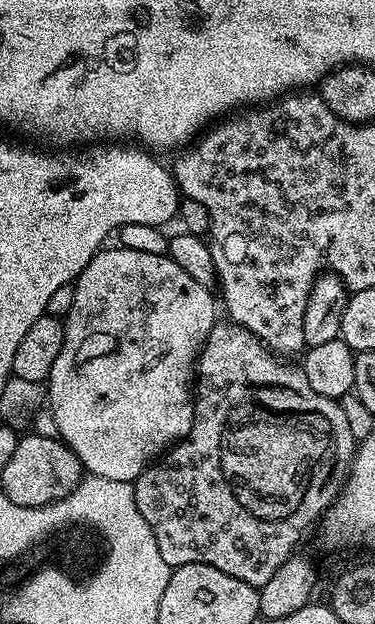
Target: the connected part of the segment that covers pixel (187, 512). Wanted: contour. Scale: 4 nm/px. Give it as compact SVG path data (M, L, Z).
M229 319L215 320L212 331L208 331L208 339L198 357L196 370L196 396L194 402L194 422L187 437L183 437L161 459L146 466L146 470L132 482L136 495L136 507L140 507L140 515L144 515L144 523L152 527L152 535L156 535L156 547L160 547L160 556L164 563L171 567L188 563L204 563L208 567L216 567L216 571L224 571L224 575L232 575L232 579L244 579L244 583L260 587L280 571L285 561L289 561L295 552L294 544L301 539L301 529L309 525L317 526L324 514L342 492L346 478L350 475L350 466L356 452L356 440L349 431L344 411L337 400L317 394L308 383L305 371L297 364L285 365L263 345L256 335L252 335L244 327L234 324Z

